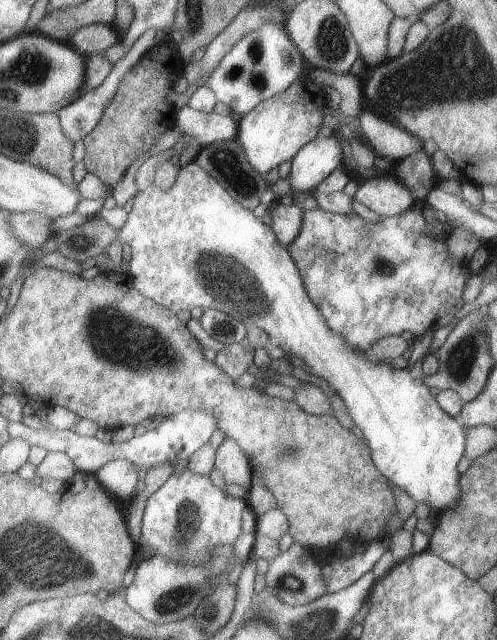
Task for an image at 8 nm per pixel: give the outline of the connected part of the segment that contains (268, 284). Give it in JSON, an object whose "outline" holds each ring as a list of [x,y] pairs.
{"outline":[[[194,159],[192,162],[183,166],[179,165],[176,182],[169,189],[158,188],[155,184],[139,191],[133,196],[133,208],[129,212],[128,220],[119,230],[117,241],[121,245],[129,245],[132,251],[132,259],[129,264],[129,275],[135,289],[139,290],[143,296],[163,305],[170,312],[179,313],[181,311],[192,311],[195,308],[214,309],[220,312],[225,312],[228,316],[234,317],[239,321],[243,321],[247,328],[258,327],[267,332],[270,342],[276,344],[285,350],[287,357],[295,354],[303,359],[311,374],[324,379],[330,388],[335,390],[336,394],[345,402],[345,407],[348,409],[349,415],[353,418],[354,424],[361,429],[364,437],[367,439],[367,445],[372,455],[372,462],[380,471],[380,474],[387,480],[390,480],[400,489],[405,490],[417,504],[427,502],[431,504],[431,510],[436,513],[441,513],[445,509],[451,509],[460,498],[459,485],[459,470],[457,466],[461,457],[464,456],[467,443],[467,429],[455,417],[446,414],[436,402],[436,397],[430,392],[430,389],[425,385],[424,373],[422,372],[423,359],[415,364],[414,368],[395,369],[392,368],[389,362],[375,362],[375,358],[369,353],[361,353],[353,351],[345,343],[345,340],[337,334],[334,334],[325,323],[321,310],[315,307],[315,304],[309,299],[305,291],[299,270],[293,262],[289,250],[284,245],[281,245],[273,233],[269,223],[266,223],[262,218],[255,216],[255,211],[246,210],[241,204],[238,204],[229,192],[219,185],[217,180],[213,179],[205,170],[199,167],[199,164]]]}

